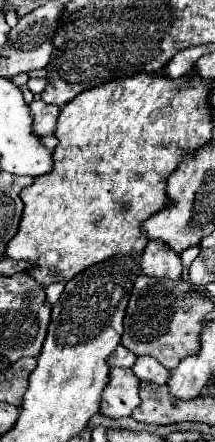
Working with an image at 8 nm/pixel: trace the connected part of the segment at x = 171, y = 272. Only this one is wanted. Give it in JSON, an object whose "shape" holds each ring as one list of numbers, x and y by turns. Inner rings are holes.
{"shape":[[150,240,146,244,140,266,142,266,144,274,156,276,156,278,178,280,182,276,180,254,172,254,172,250,168,250,168,246,164,246,164,242,156,242,156,240]]}

